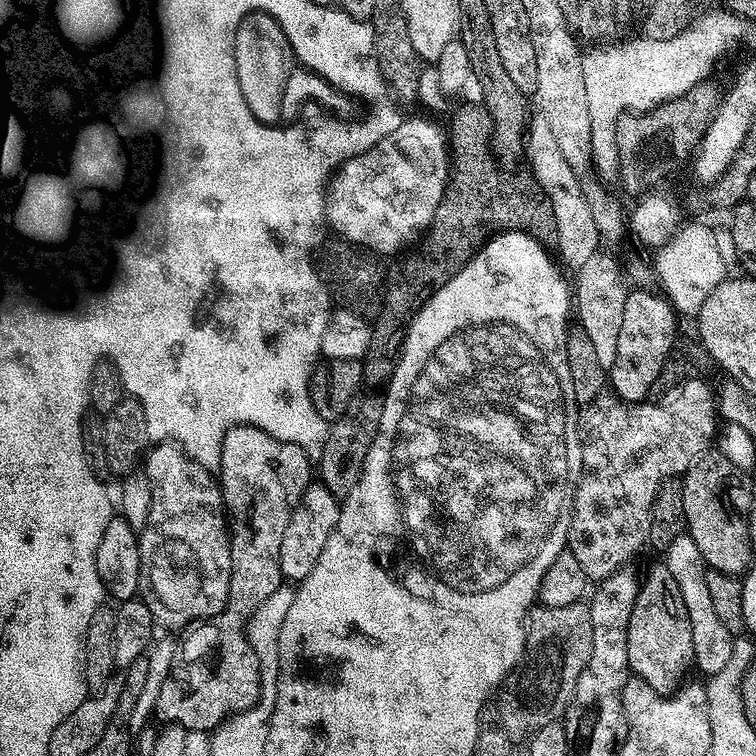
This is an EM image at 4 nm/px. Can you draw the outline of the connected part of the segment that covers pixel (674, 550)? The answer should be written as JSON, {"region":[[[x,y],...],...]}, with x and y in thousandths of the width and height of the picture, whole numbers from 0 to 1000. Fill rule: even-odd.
{"region":[[[903,706],[893,712],[886,725],[877,730],[876,743],[886,754],[888,762],[892,763],[892,770],[897,774],[897,782],[902,786],[902,796],[907,800],[907,817],[913,817],[915,870],[919,882],[926,882],[931,888],[930,893],[933,896],[950,892],[950,886],[960,882],[960,876],[966,872],[971,837],[960,833],[960,828],[955,828],[955,821],[944,807],[939,780],[934,775],[934,759],[938,750],[931,745],[929,728],[923,728],[918,712]]]}

